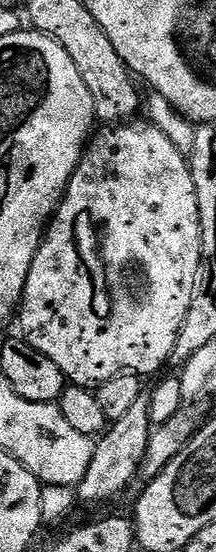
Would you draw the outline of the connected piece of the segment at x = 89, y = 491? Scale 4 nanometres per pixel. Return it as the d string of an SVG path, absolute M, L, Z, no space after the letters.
M141 393L138 402L95 440L96 448L94 457L90 457L90 469L86 469L86 477L78 485L79 502L108 503L111 499L118 498L135 481L136 475L138 479L153 430L154 425L150 421L150 397L147 393Z

